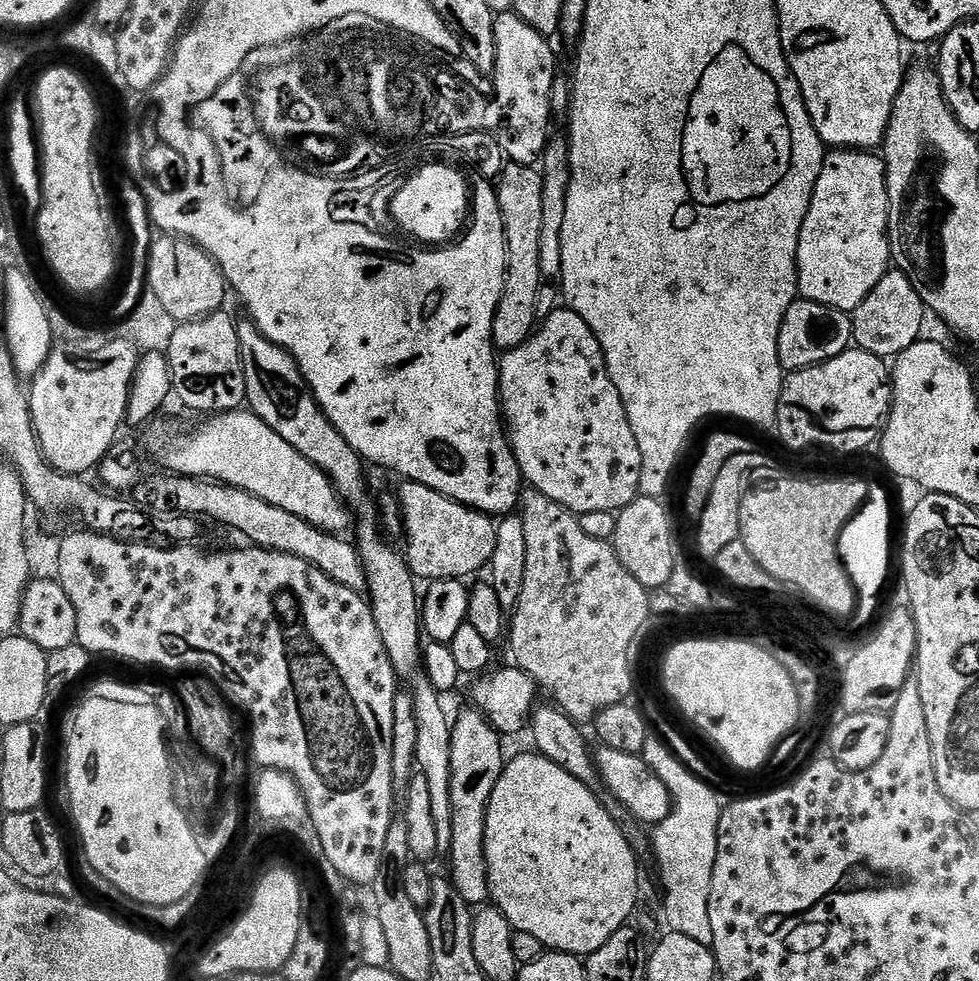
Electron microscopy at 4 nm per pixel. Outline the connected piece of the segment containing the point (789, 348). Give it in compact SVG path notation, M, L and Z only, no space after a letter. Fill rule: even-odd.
M797 298L790 310L786 310L782 330L778 330L778 358L788 374L813 368L830 358L838 358L838 354L848 351L853 344L852 317L849 313L803 298Z

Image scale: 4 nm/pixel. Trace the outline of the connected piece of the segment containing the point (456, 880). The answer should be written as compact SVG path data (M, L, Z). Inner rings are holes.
M478 710L464 712L451 721L452 741L450 742L450 802L453 812L453 838L446 854L447 871L454 890L462 894L469 906L484 906L489 903L488 867L486 866L486 810L494 786L506 763L504 748L500 745L501 733Z

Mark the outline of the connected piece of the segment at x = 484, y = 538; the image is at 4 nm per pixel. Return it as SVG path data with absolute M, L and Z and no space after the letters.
M413 480L401 485L398 503L402 532L408 535L406 559L417 581L464 580L475 572L483 573L494 554L497 521L475 508L468 508L430 490L430 486L422 486Z

